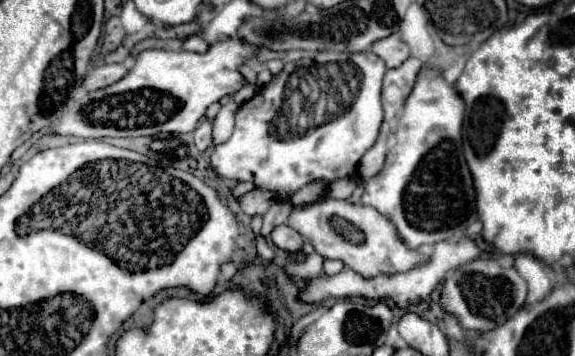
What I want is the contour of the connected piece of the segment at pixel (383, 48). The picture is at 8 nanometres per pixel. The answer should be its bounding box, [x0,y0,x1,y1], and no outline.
[371,32,411,68]

